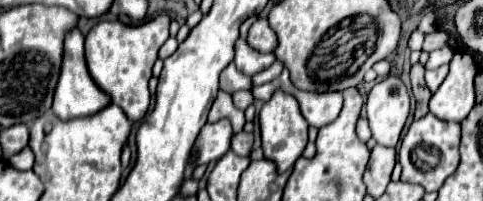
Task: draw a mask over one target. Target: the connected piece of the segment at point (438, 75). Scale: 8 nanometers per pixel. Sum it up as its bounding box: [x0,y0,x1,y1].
[425,65,447,93]

